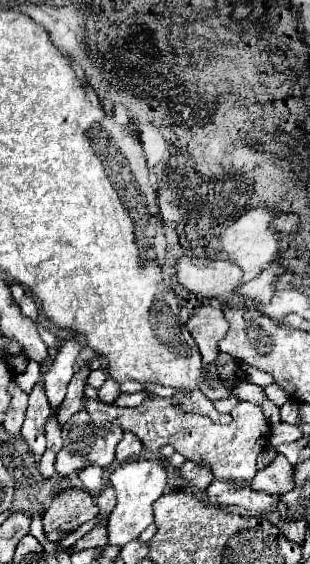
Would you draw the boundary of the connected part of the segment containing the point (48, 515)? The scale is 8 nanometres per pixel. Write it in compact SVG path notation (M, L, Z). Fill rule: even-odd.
M72 488L62 494L58 494L50 508L42 514L42 524L44 524L44 534L52 530L60 530L64 534L74 532L80 524L92 520L96 516L96 506L94 500L88 492Z

